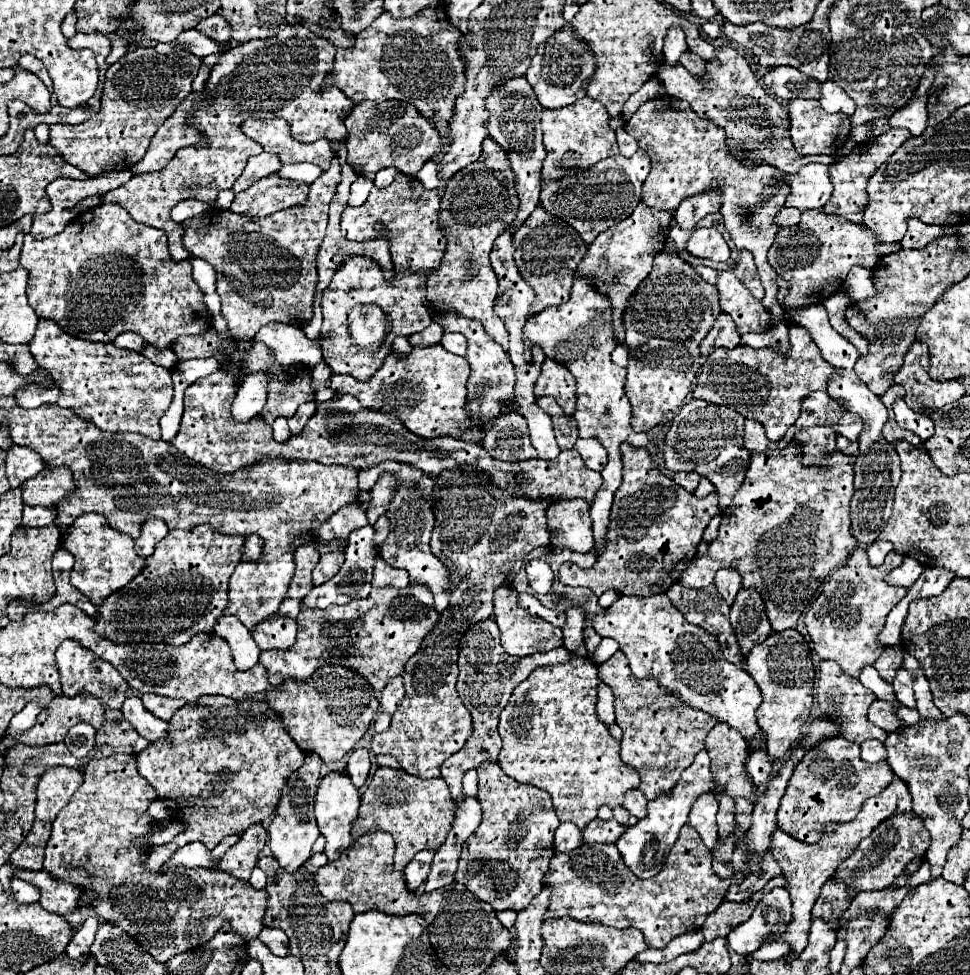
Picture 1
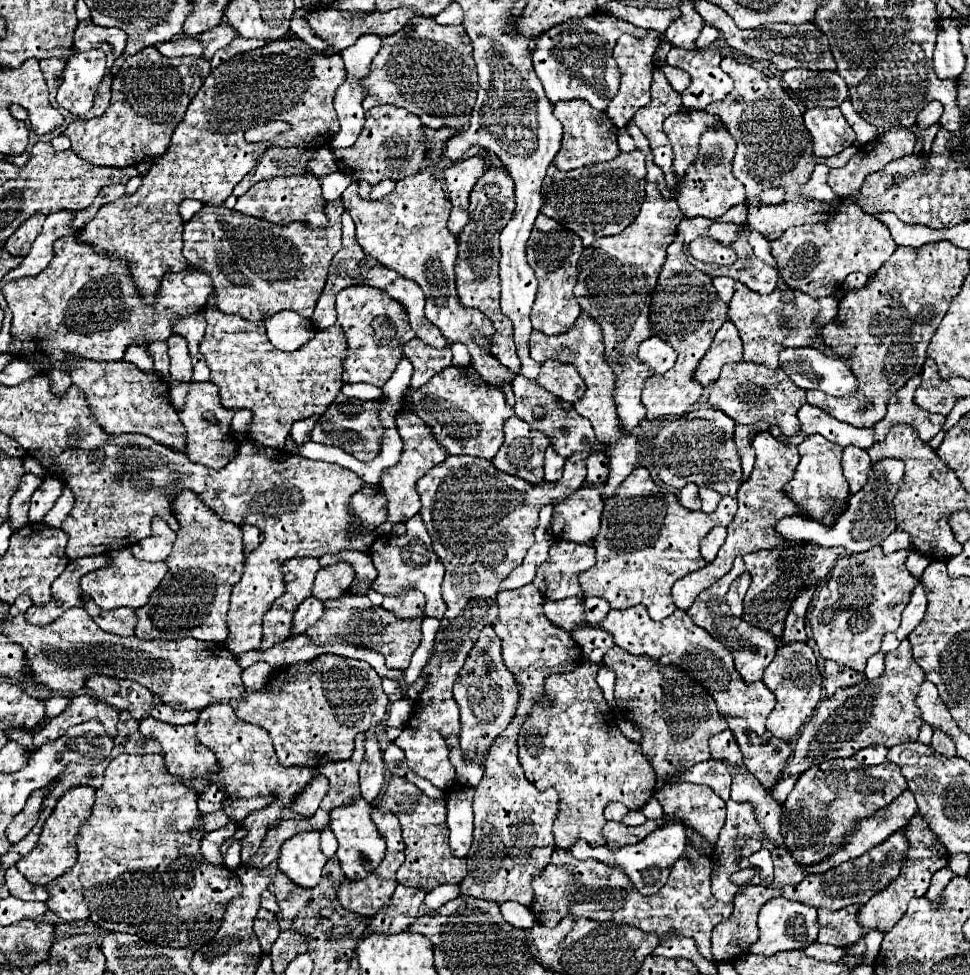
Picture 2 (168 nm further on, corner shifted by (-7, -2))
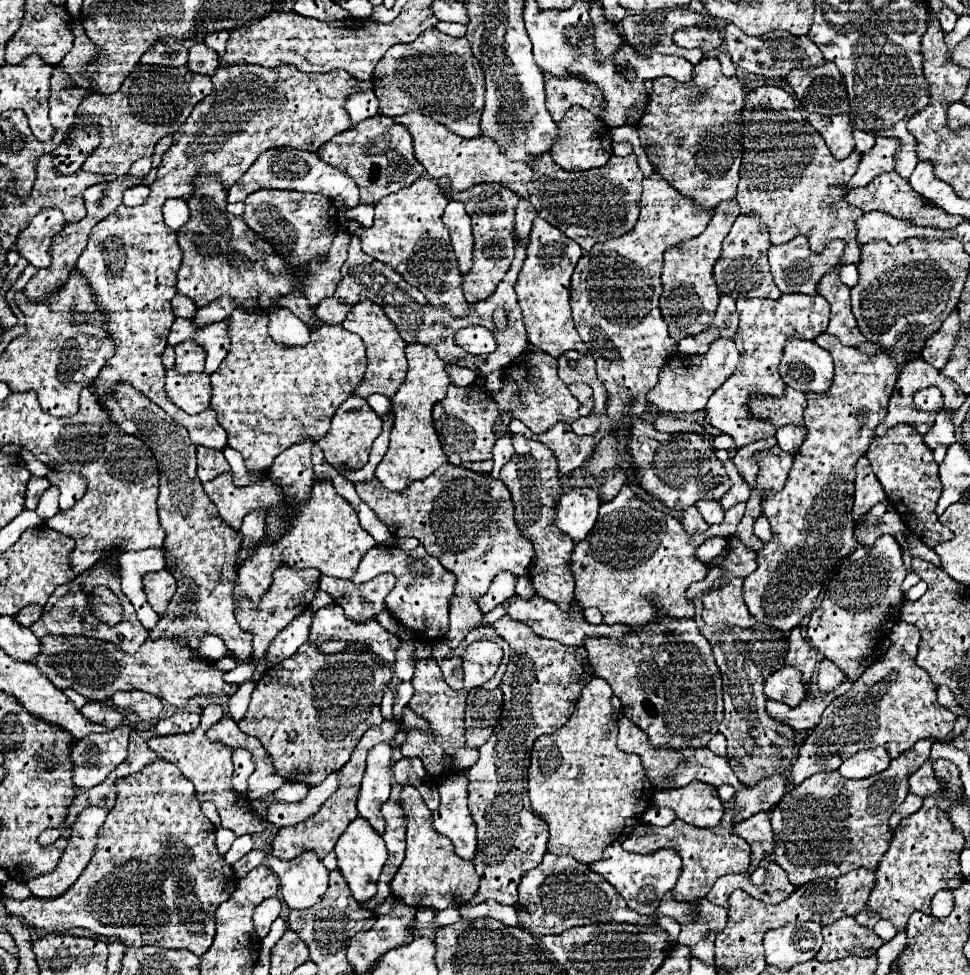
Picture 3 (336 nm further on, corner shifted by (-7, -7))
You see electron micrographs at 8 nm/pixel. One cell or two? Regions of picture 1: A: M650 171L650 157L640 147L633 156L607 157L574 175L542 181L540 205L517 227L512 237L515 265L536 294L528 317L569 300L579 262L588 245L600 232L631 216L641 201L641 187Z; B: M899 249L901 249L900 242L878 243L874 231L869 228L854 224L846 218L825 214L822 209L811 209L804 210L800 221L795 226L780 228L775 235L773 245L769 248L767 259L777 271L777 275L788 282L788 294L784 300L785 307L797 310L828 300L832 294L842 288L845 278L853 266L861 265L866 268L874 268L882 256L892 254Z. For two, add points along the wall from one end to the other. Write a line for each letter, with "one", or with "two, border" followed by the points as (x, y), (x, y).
A: two, border (539, 205), (549, 213), (566, 221), (578, 233), (580, 238), (588, 244)
B: one

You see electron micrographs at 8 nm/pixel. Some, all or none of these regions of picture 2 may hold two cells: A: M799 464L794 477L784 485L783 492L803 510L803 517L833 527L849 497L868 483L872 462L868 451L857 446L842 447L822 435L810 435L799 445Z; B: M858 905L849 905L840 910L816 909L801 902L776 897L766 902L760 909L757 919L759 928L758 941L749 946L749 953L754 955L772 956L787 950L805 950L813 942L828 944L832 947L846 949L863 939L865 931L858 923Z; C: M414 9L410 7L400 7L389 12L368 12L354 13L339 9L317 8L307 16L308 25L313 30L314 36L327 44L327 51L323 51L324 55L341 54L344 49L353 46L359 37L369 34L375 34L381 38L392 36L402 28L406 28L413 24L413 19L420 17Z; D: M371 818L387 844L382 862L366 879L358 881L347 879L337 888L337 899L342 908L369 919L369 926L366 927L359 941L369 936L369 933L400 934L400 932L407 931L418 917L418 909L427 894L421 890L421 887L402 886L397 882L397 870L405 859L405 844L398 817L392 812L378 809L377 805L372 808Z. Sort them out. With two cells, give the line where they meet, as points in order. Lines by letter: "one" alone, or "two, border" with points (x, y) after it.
A: two, border (844, 447), (840, 463), (851, 494)
B: two, border (817, 909), (818, 925), (817, 940)
C: one
D: two, border (398, 884), (393, 889), (389, 900), (369, 919)

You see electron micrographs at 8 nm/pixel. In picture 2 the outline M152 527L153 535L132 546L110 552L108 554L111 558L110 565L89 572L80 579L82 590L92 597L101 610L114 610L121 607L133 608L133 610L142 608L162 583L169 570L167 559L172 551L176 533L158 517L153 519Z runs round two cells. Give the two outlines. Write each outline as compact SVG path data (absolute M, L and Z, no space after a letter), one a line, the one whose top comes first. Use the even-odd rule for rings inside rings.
M160 518L153 519L153 535L129 546L132 556L145 562L165 562L172 551L176 533Z
M129 547L119 548L119 550L112 551L108 555L111 558L110 565L89 572L80 579L82 590L92 597L92 600L101 610L114 610L121 607L137 610L144 607L168 573L167 561L145 562L137 560L132 556Z

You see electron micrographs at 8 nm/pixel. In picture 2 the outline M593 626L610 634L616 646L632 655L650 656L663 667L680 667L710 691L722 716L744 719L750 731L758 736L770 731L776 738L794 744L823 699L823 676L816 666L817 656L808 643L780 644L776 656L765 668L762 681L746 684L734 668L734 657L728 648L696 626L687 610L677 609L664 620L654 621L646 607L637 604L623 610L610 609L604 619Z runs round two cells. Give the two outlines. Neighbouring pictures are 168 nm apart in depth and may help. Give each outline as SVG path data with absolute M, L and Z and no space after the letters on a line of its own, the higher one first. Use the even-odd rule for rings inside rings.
M637 604L623 610L610 609L604 619L593 626L610 634L616 646L632 655L647 655L663 667L671 665L686 671L694 681L710 691L722 716L744 719L750 731L758 736L763 736L767 731L767 719L777 704L774 694L761 681L746 684L734 668L734 657L728 648L710 636L706 630L696 626L687 610L677 609L664 620L654 621L648 616L646 607Z
M793 642L779 645L776 656L765 668L762 683L774 694L777 704L769 715L766 729L779 738L794 744L795 739L802 733L814 710L823 699L823 676L816 666L817 656L808 643Z

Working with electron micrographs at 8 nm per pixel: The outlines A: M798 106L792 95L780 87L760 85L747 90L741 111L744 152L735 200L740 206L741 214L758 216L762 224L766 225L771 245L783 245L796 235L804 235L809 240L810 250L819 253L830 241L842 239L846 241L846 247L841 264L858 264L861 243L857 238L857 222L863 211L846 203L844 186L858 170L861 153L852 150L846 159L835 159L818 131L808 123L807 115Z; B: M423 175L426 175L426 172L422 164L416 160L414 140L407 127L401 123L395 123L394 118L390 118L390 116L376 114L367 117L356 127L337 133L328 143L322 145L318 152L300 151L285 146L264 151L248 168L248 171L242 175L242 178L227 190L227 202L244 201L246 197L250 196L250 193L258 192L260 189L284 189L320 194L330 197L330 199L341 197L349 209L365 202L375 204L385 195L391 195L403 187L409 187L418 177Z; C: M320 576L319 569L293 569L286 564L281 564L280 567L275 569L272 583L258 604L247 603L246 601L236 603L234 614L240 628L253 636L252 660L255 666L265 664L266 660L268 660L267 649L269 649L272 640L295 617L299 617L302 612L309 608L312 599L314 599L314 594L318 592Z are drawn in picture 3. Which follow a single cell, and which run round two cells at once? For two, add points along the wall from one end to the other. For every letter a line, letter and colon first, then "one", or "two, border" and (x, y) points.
A: one
B: two, border (317, 152), (325, 162), (339, 168), (349, 176), (358, 187), (360, 203)
C: one

